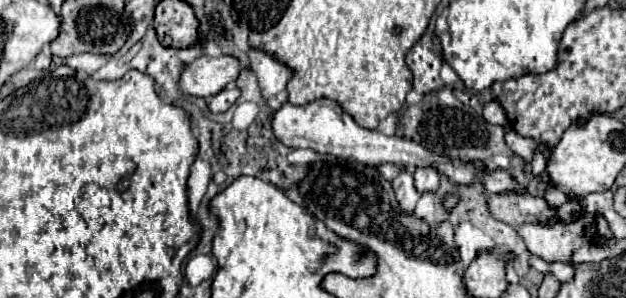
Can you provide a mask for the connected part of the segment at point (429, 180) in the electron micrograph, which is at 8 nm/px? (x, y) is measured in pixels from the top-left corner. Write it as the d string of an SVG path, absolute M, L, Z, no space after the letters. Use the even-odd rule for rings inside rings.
M417 169L413 177L419 191L437 191L439 187L439 173L435 169Z

